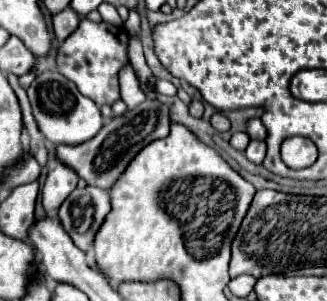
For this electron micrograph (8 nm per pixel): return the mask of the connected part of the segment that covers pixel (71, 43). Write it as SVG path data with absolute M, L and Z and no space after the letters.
M82 18L80 26L60 44L56 52L56 64L58 70L68 76L84 96L100 107L112 105L121 98L118 74L122 66L129 63L127 47L128 36L124 29L108 22L92 22Z

